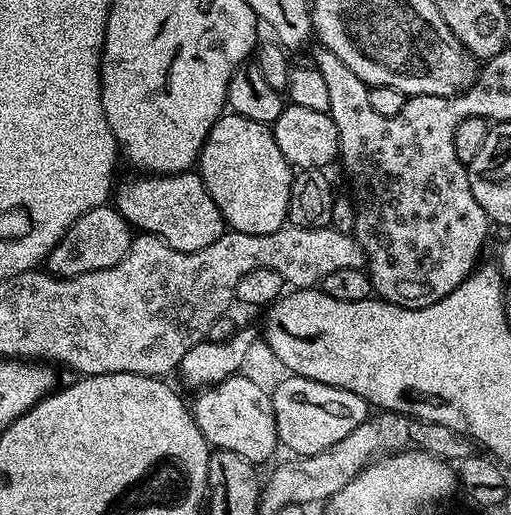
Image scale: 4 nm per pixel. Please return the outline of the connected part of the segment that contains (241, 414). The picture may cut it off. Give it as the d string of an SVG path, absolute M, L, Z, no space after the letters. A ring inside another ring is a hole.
M246 374L230 376L224 382L211 384L210 387L201 389L195 396L198 397L195 398L194 404L192 400L194 421L200 434L204 434L204 438L211 449L232 450L232 454L240 454L240 458L248 458L248 462L252 462L255 466L262 466L262 463L274 451L279 451L280 441L276 426L276 414L270 401L271 393L267 389L265 392L256 381L249 380Z

